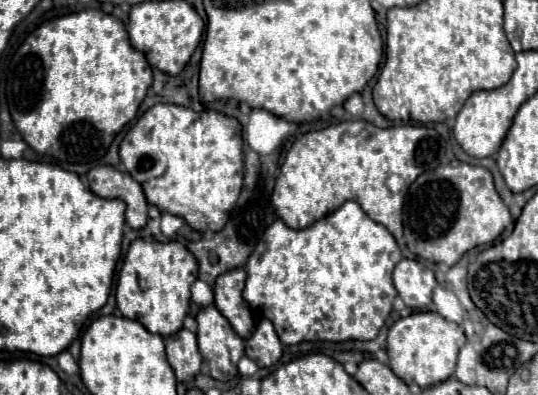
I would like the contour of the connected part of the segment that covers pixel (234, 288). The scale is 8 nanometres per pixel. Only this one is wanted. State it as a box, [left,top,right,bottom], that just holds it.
[215,269,255,339]

